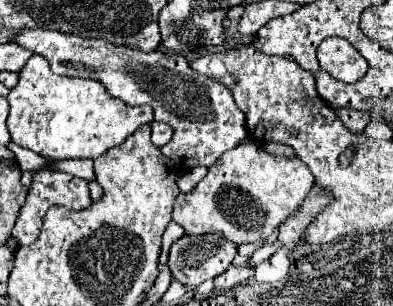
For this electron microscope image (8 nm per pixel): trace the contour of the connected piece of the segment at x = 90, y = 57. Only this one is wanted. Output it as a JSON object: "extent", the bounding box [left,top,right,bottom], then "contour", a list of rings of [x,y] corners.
{"extent":[16,29,248,169],"contour":[[[24,29],[18,37],[16,43],[42,55],[54,73],[64,75],[64,77],[84,77],[84,79],[96,79],[100,83],[104,83],[106,91],[124,101],[126,105],[150,105],[154,109],[154,119],[168,123],[174,129],[174,137],[168,145],[162,147],[162,153],[174,161],[176,167],[180,169],[192,169],[192,167],[208,167],[212,165],[224,151],[236,147],[238,143],[242,143],[248,133],[246,133],[246,123],[244,123],[244,113],[236,107],[232,91],[214,81],[212,77],[204,77],[198,75],[190,63],[186,61],[184,55],[178,53],[158,53],[158,51],[138,51],[138,49],[130,49],[124,45],[112,45],[106,43],[102,39],[84,39],[80,35],[68,35],[68,33],[60,33],[60,31],[48,31],[48,29]]]}

